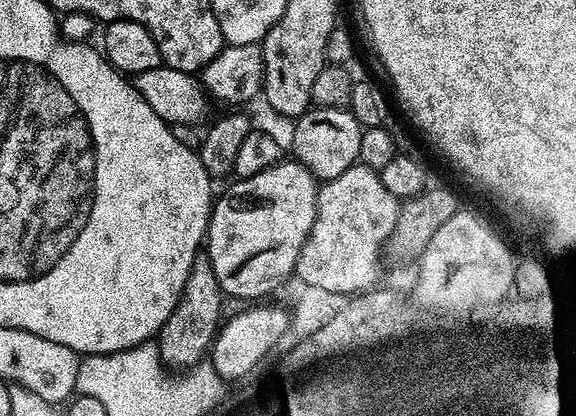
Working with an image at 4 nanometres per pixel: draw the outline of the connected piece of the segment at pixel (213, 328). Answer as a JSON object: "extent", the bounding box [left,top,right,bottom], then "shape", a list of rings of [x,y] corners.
{"extent":[157,255,223,369],"shape":[[[205,255],[196,257],[189,278],[182,289],[182,299],[178,301],[173,314],[157,334],[159,358],[162,359],[164,366],[171,369],[188,369],[204,358],[202,355],[206,349],[208,352],[219,327],[221,299],[223,300],[223,292],[213,273],[211,260]]]}

